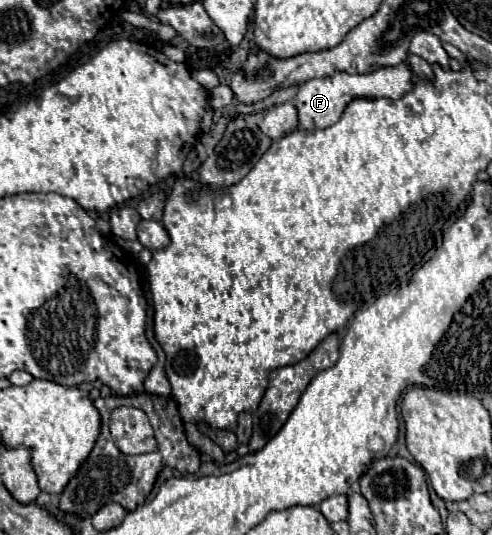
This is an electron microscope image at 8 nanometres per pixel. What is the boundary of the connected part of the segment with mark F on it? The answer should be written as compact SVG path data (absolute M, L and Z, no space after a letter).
M399 64L395 68L379 68L371 74L347 74L347 72L335 72L329 78L315 78L299 86L299 92L295 96L295 108L299 114L297 130L317 130L333 126L343 110L345 104L353 98L401 98L411 88L411 76L413 72L407 68L407 64Z

